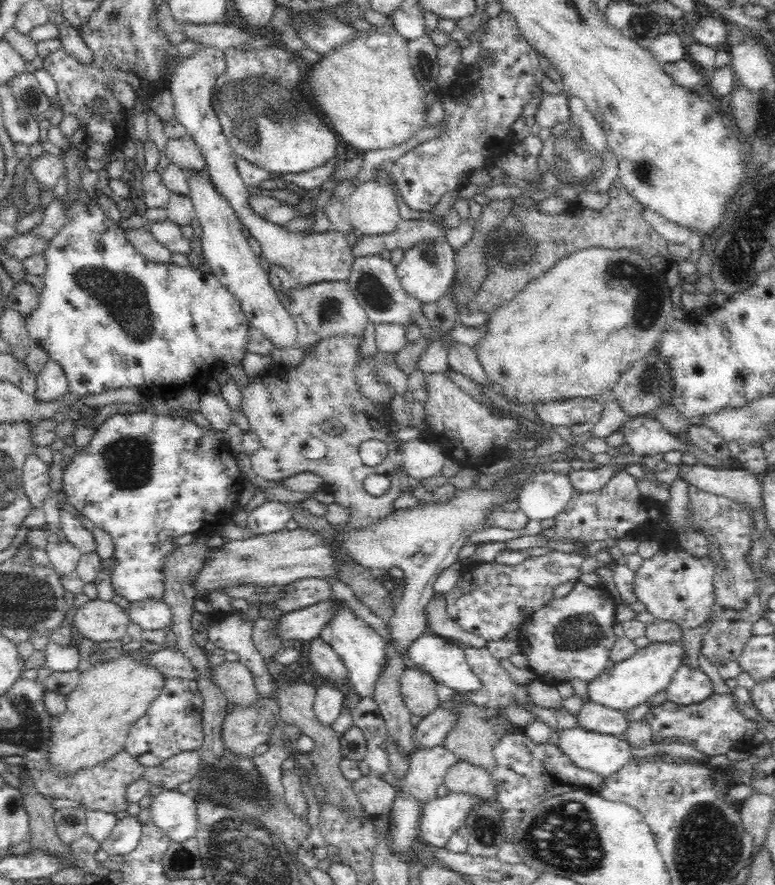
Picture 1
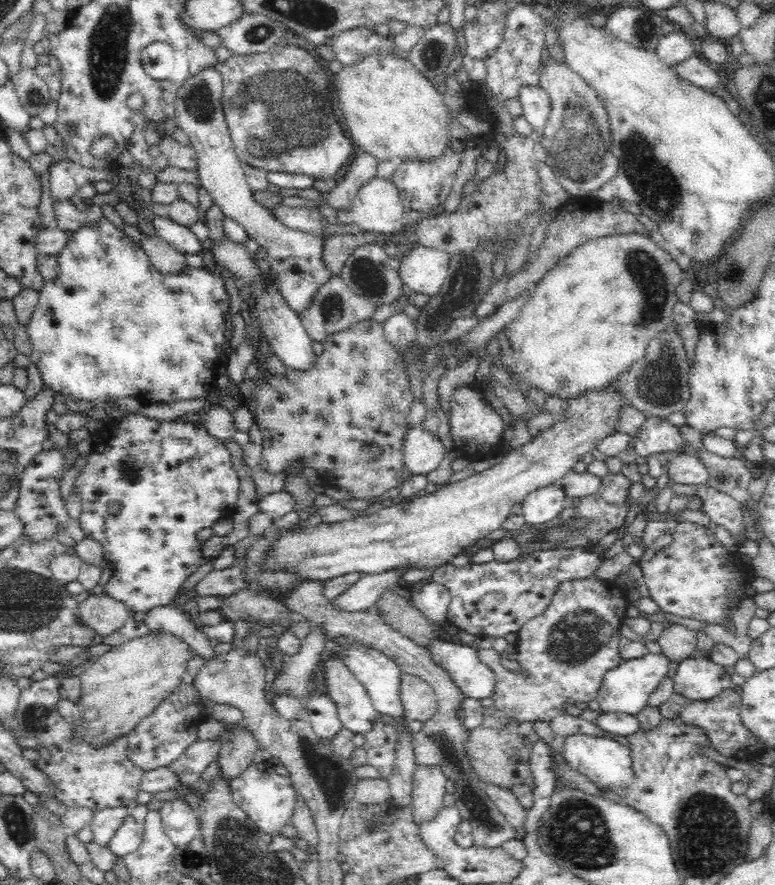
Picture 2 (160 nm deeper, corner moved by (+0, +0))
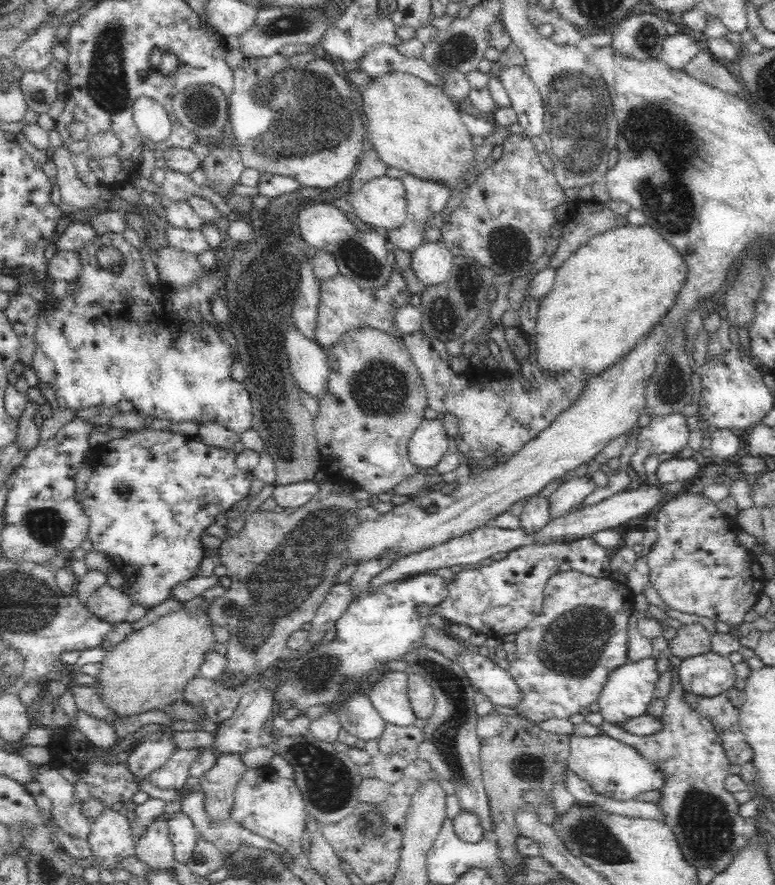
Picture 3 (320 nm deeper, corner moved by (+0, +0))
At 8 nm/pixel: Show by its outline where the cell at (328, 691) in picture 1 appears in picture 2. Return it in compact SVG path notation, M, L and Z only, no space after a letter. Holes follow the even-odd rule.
M329 695L310 696L306 705L306 720L321 739L334 738L342 730L343 726L338 718L336 703Z

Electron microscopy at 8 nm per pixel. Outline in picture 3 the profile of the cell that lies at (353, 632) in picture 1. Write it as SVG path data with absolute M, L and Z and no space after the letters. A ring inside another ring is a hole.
M386 672L370 684L369 699L386 723L409 727L417 716L409 701L408 672Z

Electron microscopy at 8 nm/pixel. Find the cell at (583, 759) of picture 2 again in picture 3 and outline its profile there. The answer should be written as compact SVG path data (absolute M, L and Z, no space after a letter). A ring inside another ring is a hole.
M598 734L592 737L571 735L571 749L567 758L567 768L582 780L586 780L594 792L606 798L626 801L643 792L660 789L664 784L663 772L655 762L643 758L636 748L624 744L608 735Z

